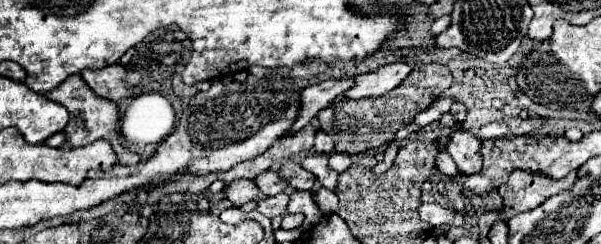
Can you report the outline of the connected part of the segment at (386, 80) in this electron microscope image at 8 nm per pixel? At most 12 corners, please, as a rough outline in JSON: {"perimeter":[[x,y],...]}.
{"perimeter":[[391,63],[357,75],[345,99],[379,97],[395,89],[411,67]]}

